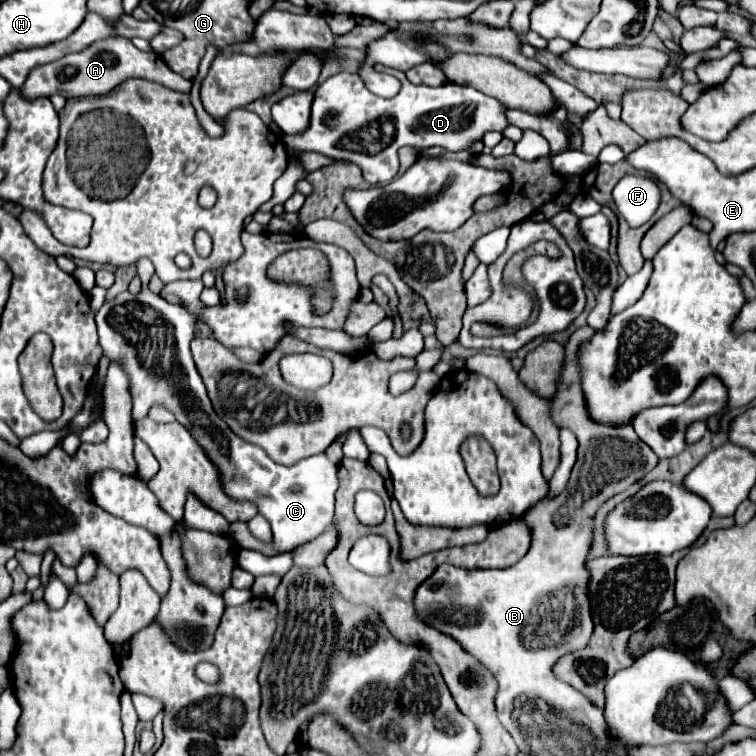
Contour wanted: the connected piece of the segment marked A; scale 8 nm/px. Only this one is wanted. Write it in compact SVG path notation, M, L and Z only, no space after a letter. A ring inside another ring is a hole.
M110 38L104 42L96 42L94 46L82 50L82 52L68 54L56 62L36 66L20 90L26 98L54 94L54 96L50 96L50 102L54 104L56 110L60 110L64 106L66 98L108 94L112 88L116 88L120 82L124 82L128 78L146 78L146 80L158 82L158 84L172 88L172 90L178 90L178 92L190 92L190 86L192 86L190 80L182 78L180 74L174 74L166 66L166 62L162 60L160 54L150 52L148 40L132 38L132 42L130 42L126 38ZM142 50L146 50L146 52L142 52Z

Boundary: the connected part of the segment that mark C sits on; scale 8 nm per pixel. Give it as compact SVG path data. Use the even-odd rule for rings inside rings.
M146 284L140 296L122 292L114 300L104 302L104 306L96 312L96 326L104 354L110 360L118 358L120 362L126 362L126 370L130 370L134 394L132 418L142 420L152 404L164 404L172 410L176 420L190 430L210 460L218 466L226 494L238 500L256 502L260 514L270 520L274 532L271 542L258 540L250 530L229 530L237 545L242 549L256 550L264 556L296 550L298 546L318 538L334 522L334 492L339 487L338 466L332 464L326 454L318 454L288 468L268 458L260 446L236 436L214 412L202 378L194 366L190 354L194 322L194 316L186 308L168 304L160 296L154 296Z

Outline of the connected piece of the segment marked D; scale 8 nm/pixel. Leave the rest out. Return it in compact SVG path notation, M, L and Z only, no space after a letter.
M376 64L376 72L384 72L390 76L396 76L402 84L400 92L394 98L380 98L372 94L364 80L358 74L340 72L332 78L328 78L324 84L316 90L316 100L312 104L312 120L304 134L296 136L282 136L288 150L306 150L306 152L320 152L324 156L336 158L336 160L348 160L362 168L362 174L366 182L370 184L388 184L398 174L398 150L402 146L414 146L418 150L430 148L430 146L442 146L448 152L462 152L468 150L474 142L480 142L482 136L490 130L502 132L506 126L510 126L506 118L506 106L498 102L496 98L490 98L470 86L454 86L452 82L446 82L444 86L430 88L430 86L416 86L412 82L406 82L404 72L398 72L394 68Z

